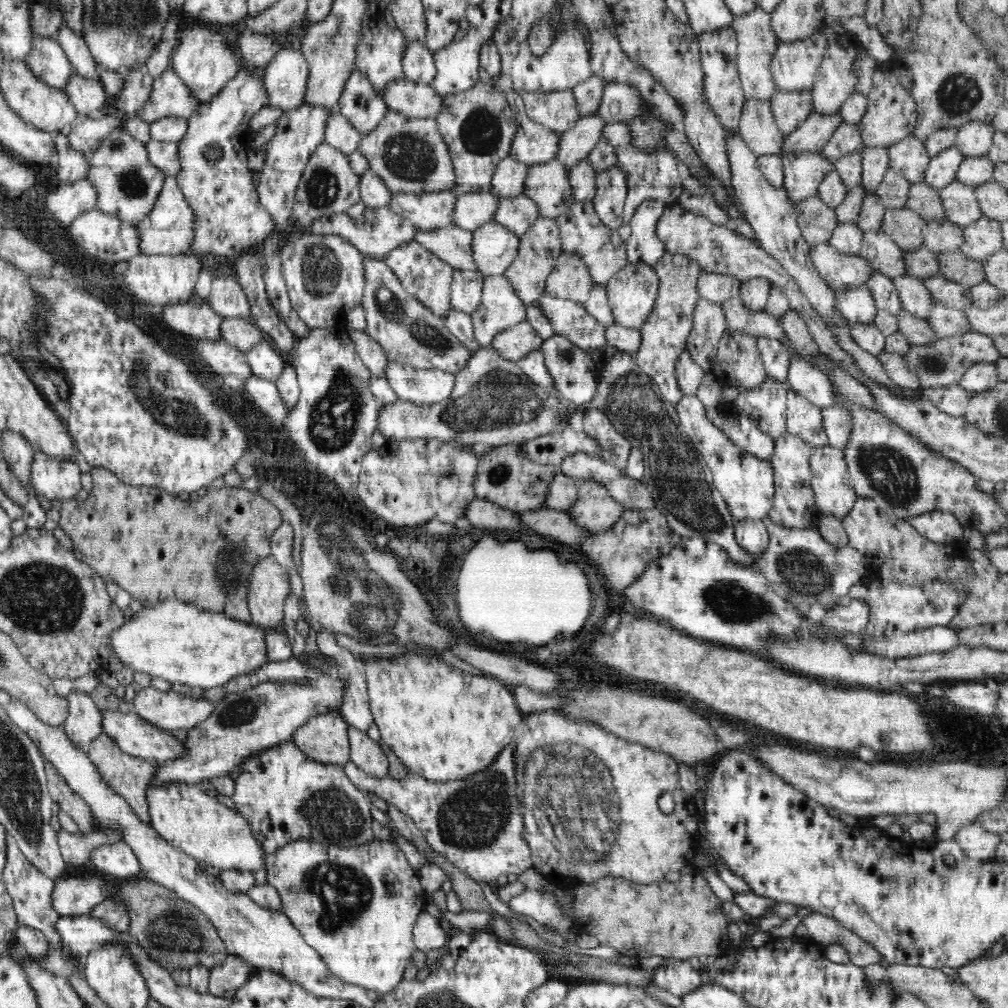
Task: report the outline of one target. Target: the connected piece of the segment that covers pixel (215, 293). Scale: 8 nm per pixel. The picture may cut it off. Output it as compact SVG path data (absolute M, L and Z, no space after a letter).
M225 272L225 276L222 274L212 280L209 296L205 300L223 319L248 319L252 315L248 297L231 273Z

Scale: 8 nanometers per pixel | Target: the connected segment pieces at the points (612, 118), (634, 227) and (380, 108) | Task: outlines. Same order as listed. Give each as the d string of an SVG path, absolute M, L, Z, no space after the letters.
M606 82L600 106L599 114L606 123L622 123L632 117L644 117L649 115L648 105L643 104L641 94L631 86L616 82Z
M658 200L645 201L630 222L631 236L625 244L627 261L652 266L666 253L662 240L657 238L657 223L665 212L666 204Z
M358 69L346 79L339 98L338 112L344 115L363 135L371 133L389 108L370 79Z

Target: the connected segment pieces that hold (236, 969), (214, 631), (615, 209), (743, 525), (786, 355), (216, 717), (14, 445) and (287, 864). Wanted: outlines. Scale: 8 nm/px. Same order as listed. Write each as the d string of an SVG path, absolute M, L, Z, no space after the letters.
M229 955L222 966L212 967L208 979L207 993L220 996L228 990L238 990L251 976L255 968L241 958Z
M178 599L163 600L146 606L143 610L115 628L110 634L110 649L132 671L160 678L169 683L178 683L204 690L224 687L240 676L257 673L262 663L268 663L266 657L265 629L252 623L240 622L228 618L224 613L204 611L202 608Z
M617 164L596 175L593 206L602 223L618 230L624 218L626 196L630 192L628 175Z
M742 519L734 522L734 537L738 544L754 556L767 555L769 548L769 531L763 520Z
M757 337L757 347L767 376L788 385L788 366L790 366L792 350L778 339L768 337Z
M322 672L306 684L295 682L259 682L248 689L228 691L210 718L189 730L184 743L184 754L176 761L157 764L156 775L148 788L164 786L170 782L201 784L215 777L224 777L244 764L250 756L260 754L281 742L290 741L298 727L320 714L339 713L343 706L345 684L343 680Z
M6 429L1 431L1 448L4 461L10 465L16 478L25 486L30 500L36 500L36 491L32 487L30 474L35 458L33 446L21 434Z
M375 836L362 846L343 849L321 842L296 840L268 854L265 868L266 882L276 888L282 899L279 910L288 915L304 941L318 951L332 974L348 984L380 994L392 992L404 981L404 970L417 949L413 941L414 926L430 904L416 869L394 842Z

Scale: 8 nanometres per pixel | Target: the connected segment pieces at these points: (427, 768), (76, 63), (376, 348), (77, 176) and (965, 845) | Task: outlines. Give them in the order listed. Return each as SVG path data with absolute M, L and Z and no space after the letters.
M407 653L392 658L360 655L357 659L365 667L370 709L381 740L390 746L391 752L405 768L410 768L410 772L426 781L446 783L465 780L486 770L496 756L513 742L516 727L524 720L525 714L517 708L516 699L503 682L468 674L448 666L432 654Z
M66 24L57 28L55 38L60 43L61 49L67 54L67 59L70 61L74 72L89 78L95 74L95 80L99 80L101 69L97 66L86 41L80 34L76 34Z
M347 326L348 336L354 341L354 348L360 360L369 368L371 375L384 377L388 358L383 348L366 331L350 329Z
M58 131L54 134L58 153L56 178L61 181L61 184L71 184L87 179L88 170L90 170L90 160L81 152L69 147L67 136L67 131Z
M968 824L956 832L954 838L960 848L975 860L994 860L995 850L1001 840L1000 834L986 830L981 824Z

